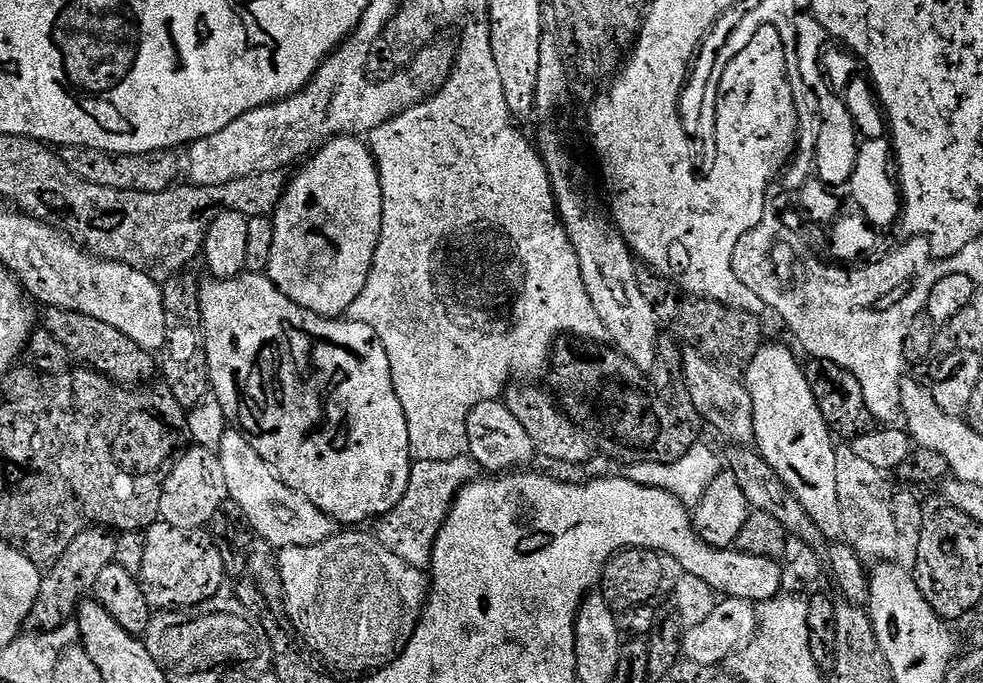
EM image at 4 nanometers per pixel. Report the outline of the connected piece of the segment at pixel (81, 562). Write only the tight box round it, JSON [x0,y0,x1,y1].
[26,526,116,631]

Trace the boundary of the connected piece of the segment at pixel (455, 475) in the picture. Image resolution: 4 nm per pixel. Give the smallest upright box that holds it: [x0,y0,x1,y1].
[374,456,482,570]

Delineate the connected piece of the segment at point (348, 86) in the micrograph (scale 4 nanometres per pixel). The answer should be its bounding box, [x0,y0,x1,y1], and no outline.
[187,4,441,188]

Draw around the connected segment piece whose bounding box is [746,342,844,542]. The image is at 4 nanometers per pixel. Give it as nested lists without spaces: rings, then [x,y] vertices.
[[[761,344],[746,373],[746,387],[753,402],[754,447],[802,502],[802,510],[814,518],[825,541],[836,542],[844,535],[842,510],[838,506],[838,466],[834,437],[814,402],[810,382],[802,364],[784,344]]]

